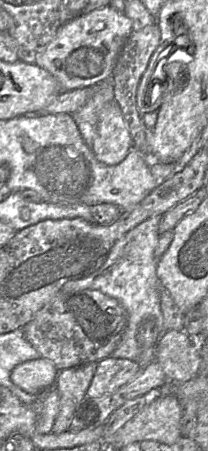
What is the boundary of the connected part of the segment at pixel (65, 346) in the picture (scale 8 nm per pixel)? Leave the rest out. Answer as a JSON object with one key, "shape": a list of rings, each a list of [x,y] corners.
{"shape":[[[82,290],[59,293],[22,330],[40,358],[48,359],[61,371],[109,357],[120,343],[127,323],[128,313],[117,299],[96,290]]]}

